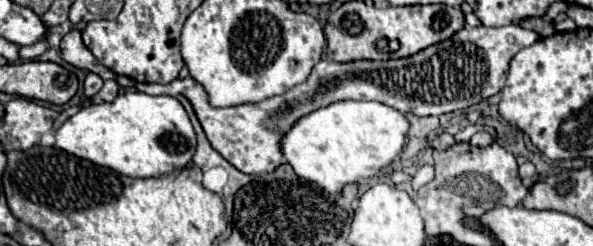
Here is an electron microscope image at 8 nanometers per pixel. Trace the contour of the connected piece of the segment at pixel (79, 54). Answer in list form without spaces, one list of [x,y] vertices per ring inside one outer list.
[[[75,27],[63,35],[61,39],[61,57],[63,61],[79,67],[79,69],[87,69],[91,73],[97,73],[101,79],[115,79],[117,75],[109,69],[105,69],[95,57],[93,53],[85,47],[83,39],[81,39],[81,31],[77,31]]]

